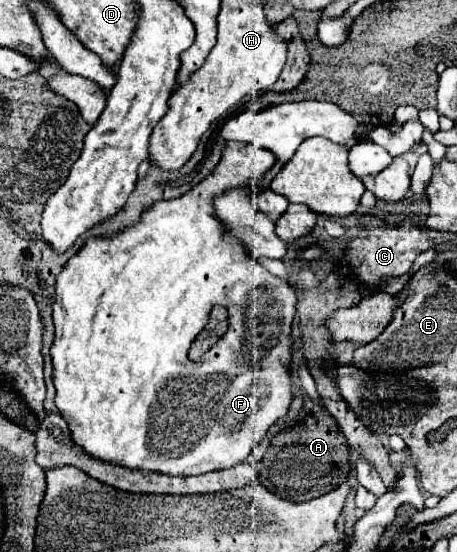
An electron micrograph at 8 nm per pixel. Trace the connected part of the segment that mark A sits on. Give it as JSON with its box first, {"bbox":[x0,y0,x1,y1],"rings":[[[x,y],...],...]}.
{"bbox":[257,396,351,502],"rings":[[[309,396],[303,398],[303,406],[307,412],[303,424],[299,424],[299,428],[295,426],[293,430],[289,428],[273,436],[271,446],[277,448],[273,460],[261,460],[257,464],[259,484],[289,502],[307,502],[337,488],[343,480],[347,480],[347,474],[351,470],[351,450],[333,416],[329,416],[329,412],[323,406],[317,406]]]}

